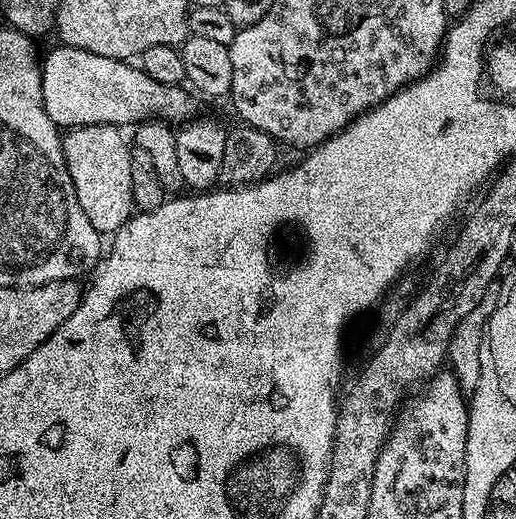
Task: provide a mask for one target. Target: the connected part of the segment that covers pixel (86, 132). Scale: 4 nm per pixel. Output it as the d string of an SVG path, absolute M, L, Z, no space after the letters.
M87 124L63 133L64 157L76 187L78 202L101 234L115 234L134 215L130 140L115 124Z

